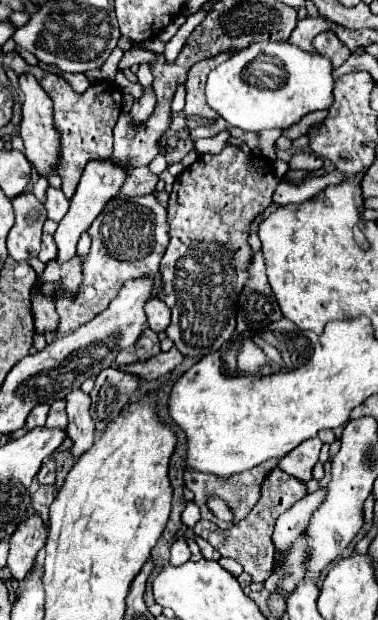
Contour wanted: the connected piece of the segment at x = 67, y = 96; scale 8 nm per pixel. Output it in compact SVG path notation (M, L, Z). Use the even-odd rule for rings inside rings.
M42 72L42 86L54 102L56 126L62 132L62 150L58 166L58 174L62 178L62 190L64 194L68 194L68 198L72 198L86 162L112 156L114 148L112 130L122 112L122 92L114 82L110 82L110 86L106 82L94 82L84 94L78 94L70 88L70 84L64 78L46 72Z

